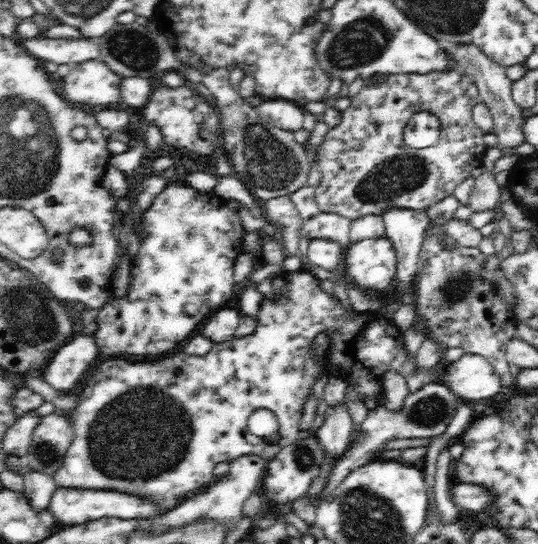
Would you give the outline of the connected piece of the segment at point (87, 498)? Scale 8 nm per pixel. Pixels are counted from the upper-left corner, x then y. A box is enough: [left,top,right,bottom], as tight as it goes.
[47,487,160,526]

